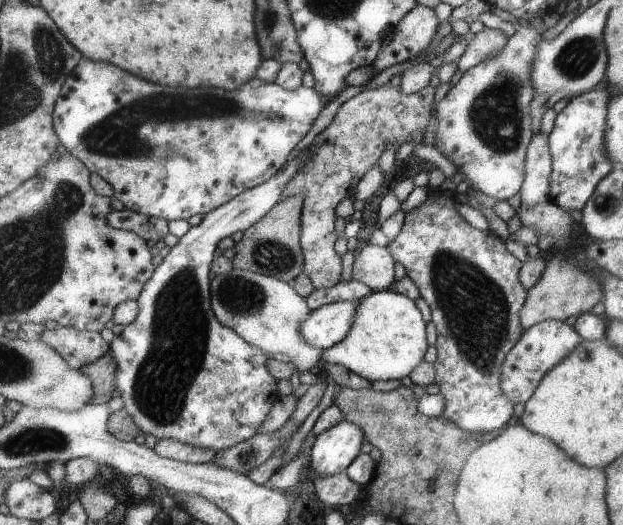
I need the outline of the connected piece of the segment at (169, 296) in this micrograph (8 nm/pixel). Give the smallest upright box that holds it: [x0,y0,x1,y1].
[110,137,316,451]

